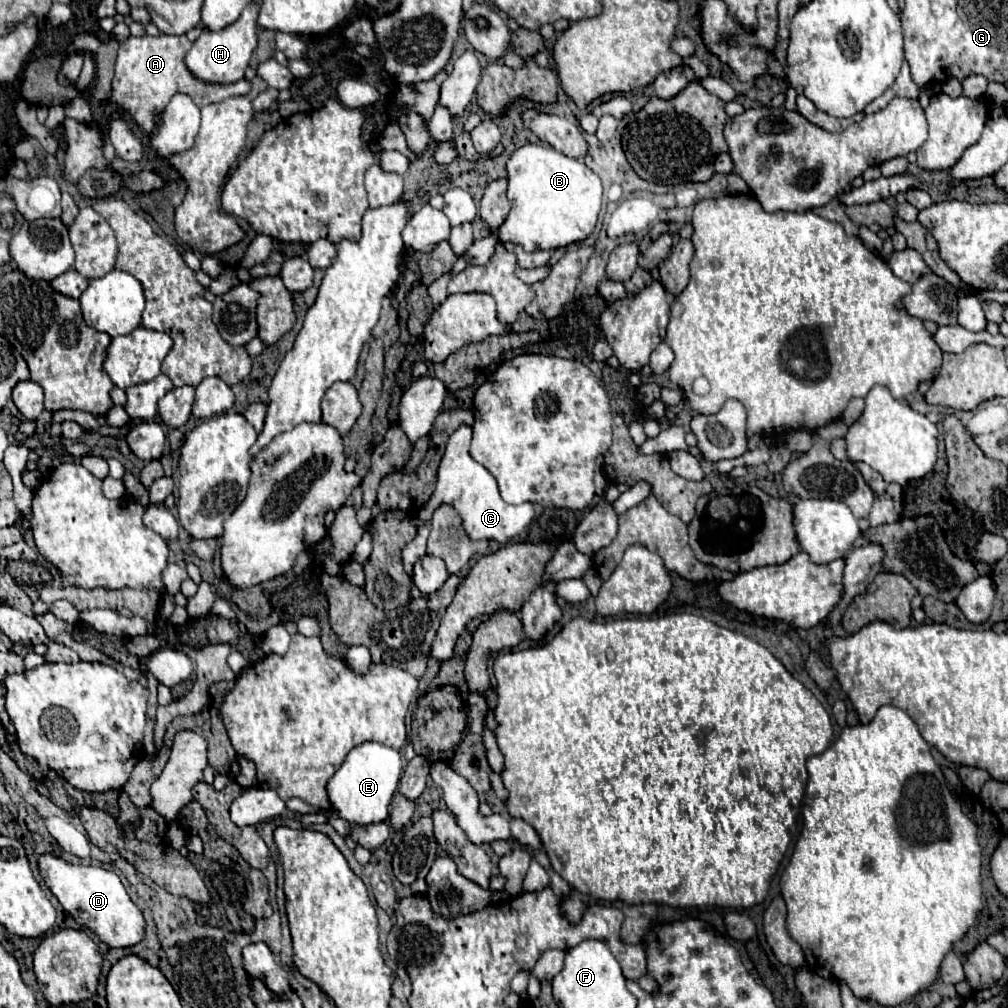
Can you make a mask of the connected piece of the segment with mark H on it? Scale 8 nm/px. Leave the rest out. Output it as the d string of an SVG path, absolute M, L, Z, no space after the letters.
M251 2L241 12L241 16L227 28L217 32L203 30L199 40L193 42L193 48L185 56L185 66L189 68L189 72L193 72L193 76L203 82L209 80L209 84L233 84L241 80L249 66L249 58L257 46L257 14L259 4Z

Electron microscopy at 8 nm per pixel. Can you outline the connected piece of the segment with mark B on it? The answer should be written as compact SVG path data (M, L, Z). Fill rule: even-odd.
M525 144L507 160L511 212L497 236L501 242L521 244L525 252L555 250L581 242L593 234L601 210L601 180L583 160L569 158L551 146Z

